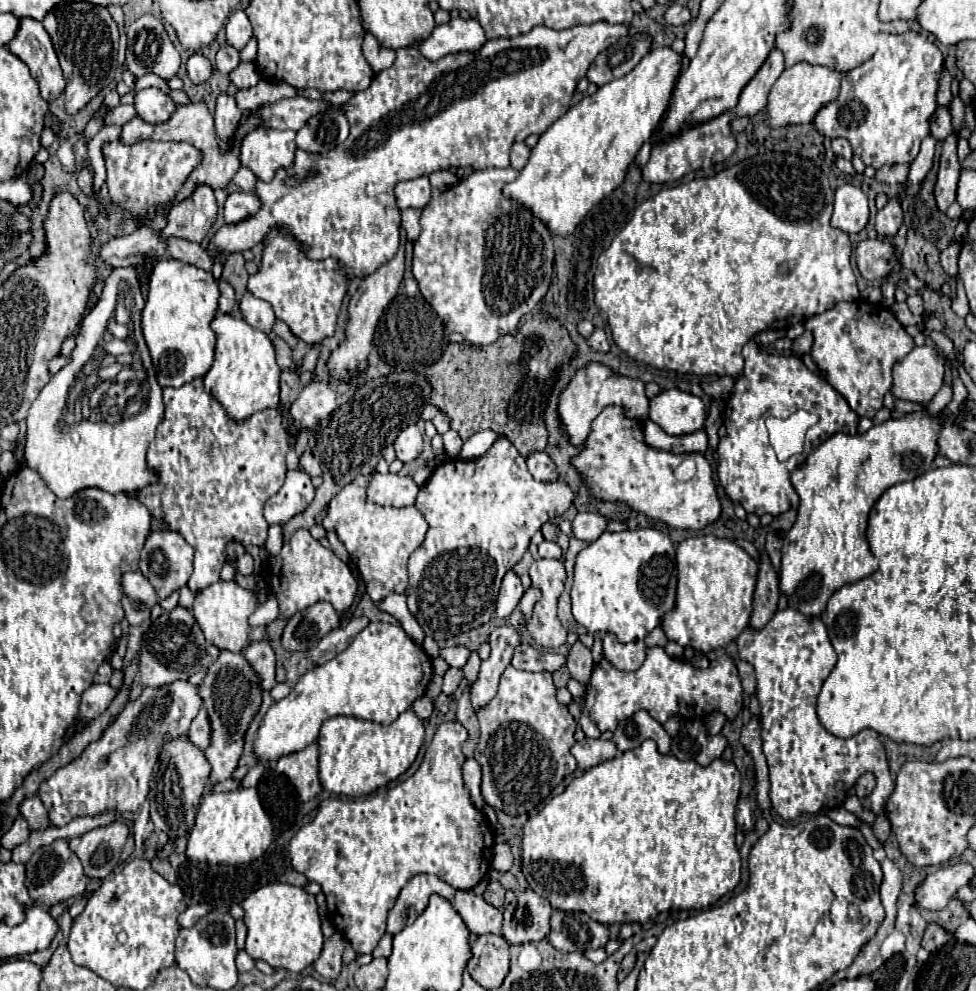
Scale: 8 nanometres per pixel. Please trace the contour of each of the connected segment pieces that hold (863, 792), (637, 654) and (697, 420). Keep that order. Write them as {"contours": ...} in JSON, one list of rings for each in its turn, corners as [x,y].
{"contours":[[[[865,772],[859,780],[857,780],[857,796],[863,798],[863,796],[869,796],[875,788],[875,776],[871,772]]],[[[605,634],[603,638],[603,658],[623,672],[637,670],[645,660],[645,650],[647,646],[643,640],[621,644],[613,634]]],[[[677,388],[663,390],[649,404],[649,420],[659,424],[667,434],[691,434],[703,428],[705,404],[689,392]]]]}

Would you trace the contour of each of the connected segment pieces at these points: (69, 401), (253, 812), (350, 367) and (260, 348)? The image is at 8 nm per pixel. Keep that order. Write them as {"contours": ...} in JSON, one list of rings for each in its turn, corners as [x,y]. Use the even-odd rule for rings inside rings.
{"contours":[[[[135,266],[115,268],[103,280],[97,304],[81,322],[77,346],[69,362],[51,376],[49,384],[29,408],[25,460],[57,498],[69,498],[81,488],[101,488],[113,494],[137,494],[141,488],[157,482],[157,472],[147,466],[145,456],[155,430],[163,420],[165,404],[141,332],[143,306],[145,300]],[[119,292],[133,300],[133,332],[129,350],[121,356],[111,356],[101,348],[101,340],[107,322],[115,316]],[[65,416],[75,416],[75,422],[63,426],[61,422]]],[[[243,788],[243,790],[233,790],[233,792],[209,792],[203,796],[197,818],[195,818],[195,826],[191,828],[189,836],[187,836],[187,858],[195,860],[195,862],[207,862],[207,864],[247,864],[249,860],[257,860],[257,856],[263,856],[263,852],[269,848],[269,844],[273,842],[273,824],[269,820],[269,816],[265,814],[259,794],[255,788]]],[[[401,228],[401,246],[399,246],[397,254],[393,256],[393,260],[389,260],[385,266],[381,266],[371,276],[367,276],[349,302],[349,320],[345,324],[345,340],[331,352],[331,356],[327,360],[327,372],[329,372],[331,380],[341,380],[341,382],[349,384],[353,380],[353,374],[365,372],[365,368],[369,364],[367,360],[369,360],[369,352],[371,352],[375,326],[377,326],[383,310],[387,308],[387,304],[395,298],[399,284],[403,280],[403,262],[405,262],[405,230]]],[[[219,312],[211,322],[217,336],[215,362],[205,374],[205,390],[225,408],[235,422],[247,420],[251,414],[279,406],[279,376],[281,368],[275,362],[275,348],[265,332],[255,330],[245,320],[235,320]]]]}

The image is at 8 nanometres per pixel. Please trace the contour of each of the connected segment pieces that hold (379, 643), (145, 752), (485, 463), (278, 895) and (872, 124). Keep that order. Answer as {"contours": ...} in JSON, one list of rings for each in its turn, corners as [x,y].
{"contours":[[[[371,622],[355,636],[349,648],[333,660],[301,674],[289,696],[267,710],[253,736],[253,756],[259,762],[275,762],[281,756],[299,752],[317,740],[321,724],[333,716],[353,716],[377,724],[391,724],[425,694],[431,676],[431,658],[401,626]]],[[[177,680],[161,688],[143,688],[139,700],[127,702],[99,740],[91,742],[79,758],[61,766],[41,784],[39,798],[49,812],[51,824],[61,828],[77,816],[99,816],[109,810],[135,812],[149,794],[151,772],[163,744],[169,738],[187,734],[201,708],[203,700],[197,688],[189,680]]],[[[505,438],[473,460],[447,458],[421,488],[415,508],[425,516],[429,530],[423,544],[409,556],[407,606],[419,626],[433,640],[447,640],[491,620],[503,576],[523,558],[529,540],[551,514],[561,516],[573,504],[573,490],[563,482],[539,482],[527,470],[525,458]]],[[[267,884],[257,892],[249,894],[243,900],[245,924],[247,924],[247,942],[245,950],[255,960],[265,960],[273,968],[285,968],[299,974],[311,966],[323,948],[321,918],[317,912],[317,900],[313,894],[307,894],[301,886],[293,884]]],[[[919,32],[877,34],[877,38],[877,52],[843,76],[837,100],[825,104],[813,120],[819,134],[849,140],[853,154],[873,168],[915,160],[921,140],[929,134],[929,120],[937,110],[935,94],[945,64],[933,40]]]]}

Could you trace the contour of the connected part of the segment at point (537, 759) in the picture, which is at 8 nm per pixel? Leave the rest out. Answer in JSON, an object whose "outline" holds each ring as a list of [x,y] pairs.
{"outline":[[[507,666],[497,696],[477,712],[481,740],[475,748],[475,760],[483,770],[481,792],[489,806],[509,816],[529,814],[577,768],[571,754],[575,720],[567,706],[557,702],[555,692],[551,672],[527,672]]]}

